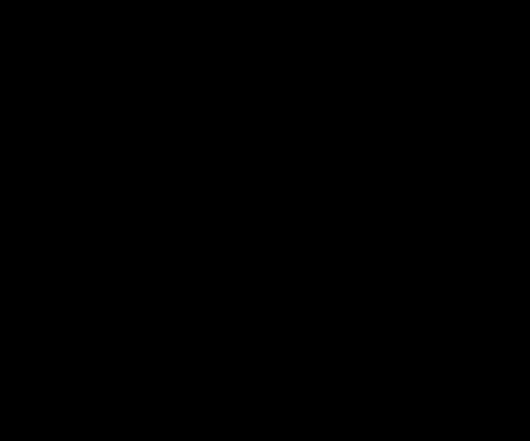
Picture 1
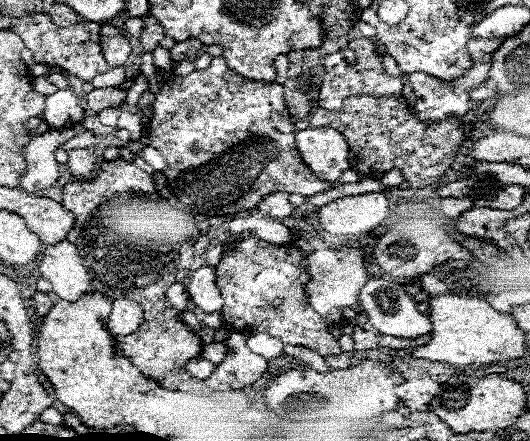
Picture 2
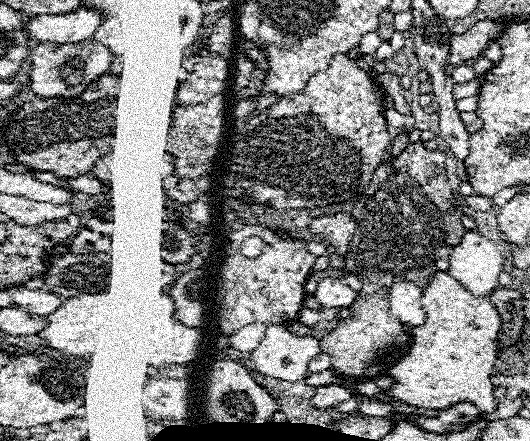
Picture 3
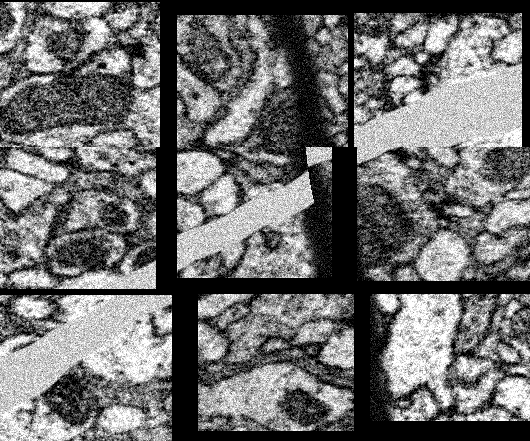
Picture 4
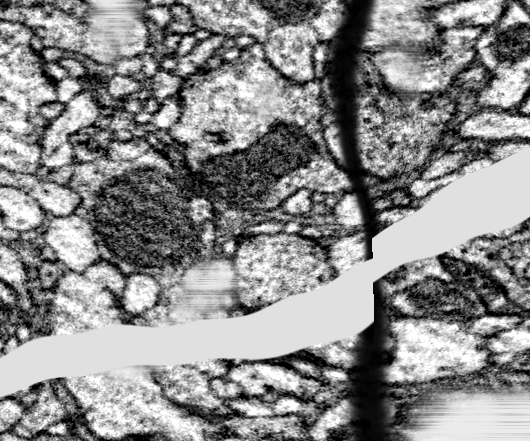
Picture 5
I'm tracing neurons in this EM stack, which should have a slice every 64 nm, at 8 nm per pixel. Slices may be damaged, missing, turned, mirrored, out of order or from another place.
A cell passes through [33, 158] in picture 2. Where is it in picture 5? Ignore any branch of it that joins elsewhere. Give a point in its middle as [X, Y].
[55, 153]

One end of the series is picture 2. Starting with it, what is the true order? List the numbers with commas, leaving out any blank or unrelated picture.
2, 5, 3, 4

